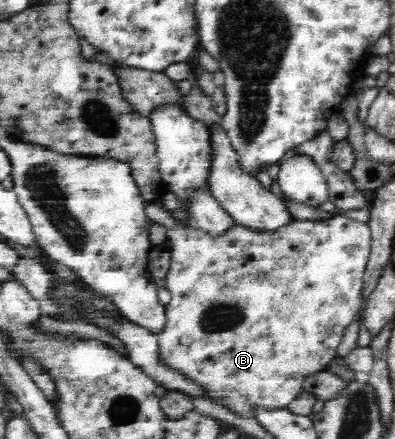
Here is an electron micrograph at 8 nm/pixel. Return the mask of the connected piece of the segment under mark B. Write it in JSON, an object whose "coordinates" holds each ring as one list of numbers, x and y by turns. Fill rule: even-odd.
{"coordinates":[[154,202,147,203,145,214,150,221,159,223,166,229,166,237,169,243,171,254,170,268,166,274,165,288,171,294,171,300,166,305,166,322,163,331,158,333,159,355,162,361,169,367,174,367,183,375,188,375,197,383,204,385,210,399,217,403,215,397,224,397,223,407,243,417,255,417,255,409,279,409,287,407,299,393,302,392,301,383,305,375,317,373,327,369,328,363,336,356,336,351,342,343,342,337,346,327,355,320,355,313,361,307,363,290,363,276,370,256,370,245,372,235,366,223,357,223,347,218,343,213,331,215,326,220,293,220,287,223,280,230,274,232,255,232,249,228,235,224,231,229,225,231,222,236,209,236,207,232,193,225,183,225,176,220,169,212,157,206]]}

